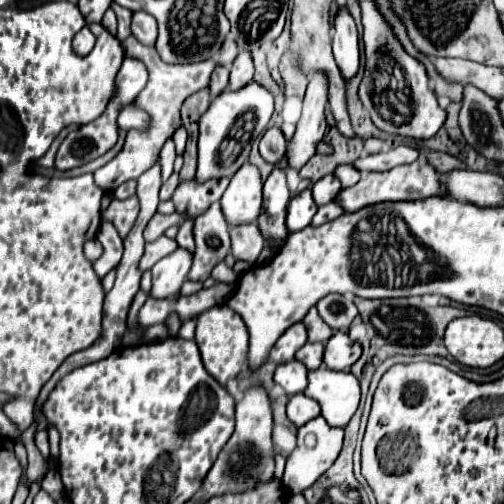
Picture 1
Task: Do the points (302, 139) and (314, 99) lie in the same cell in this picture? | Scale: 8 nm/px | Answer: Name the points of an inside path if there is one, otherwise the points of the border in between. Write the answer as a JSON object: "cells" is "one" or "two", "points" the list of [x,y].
{"cells":"one","points":[[314,119]]}

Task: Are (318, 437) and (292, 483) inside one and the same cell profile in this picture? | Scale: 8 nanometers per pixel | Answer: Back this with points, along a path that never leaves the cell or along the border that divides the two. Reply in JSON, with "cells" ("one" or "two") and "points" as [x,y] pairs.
{"cells":"one","points":[[318,452]]}

